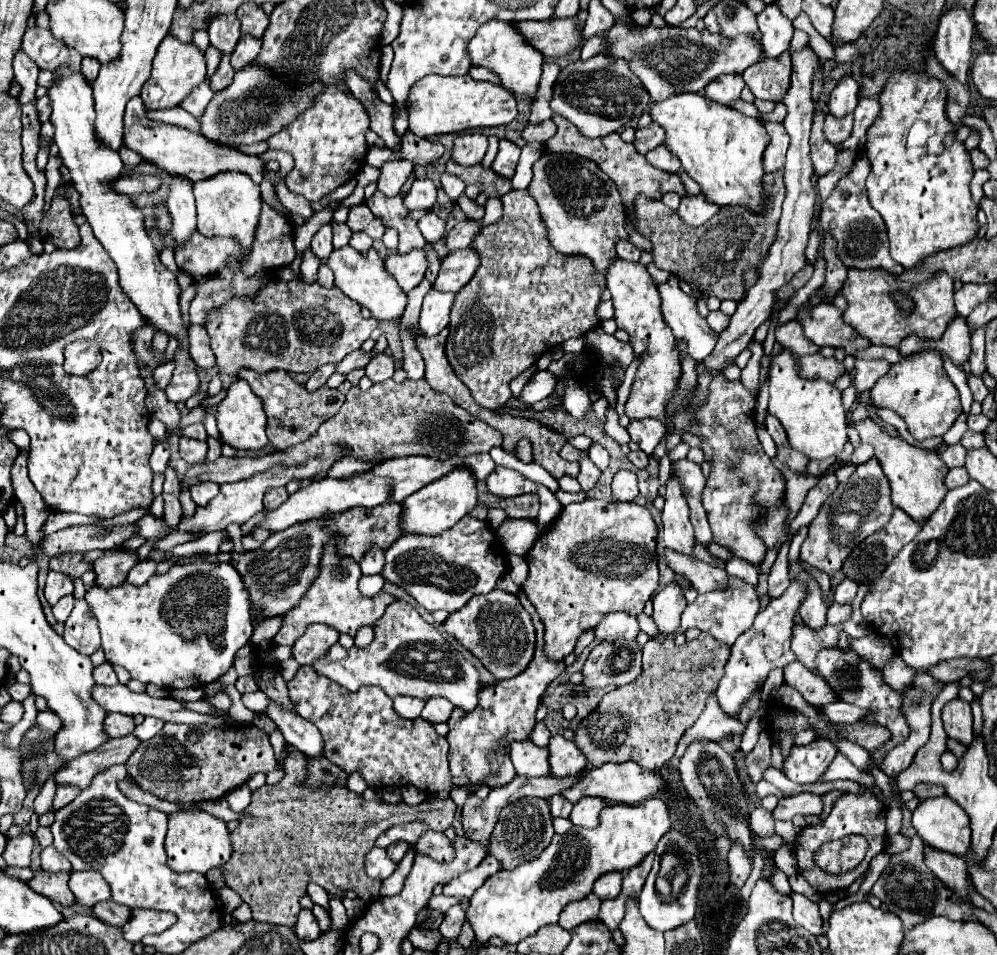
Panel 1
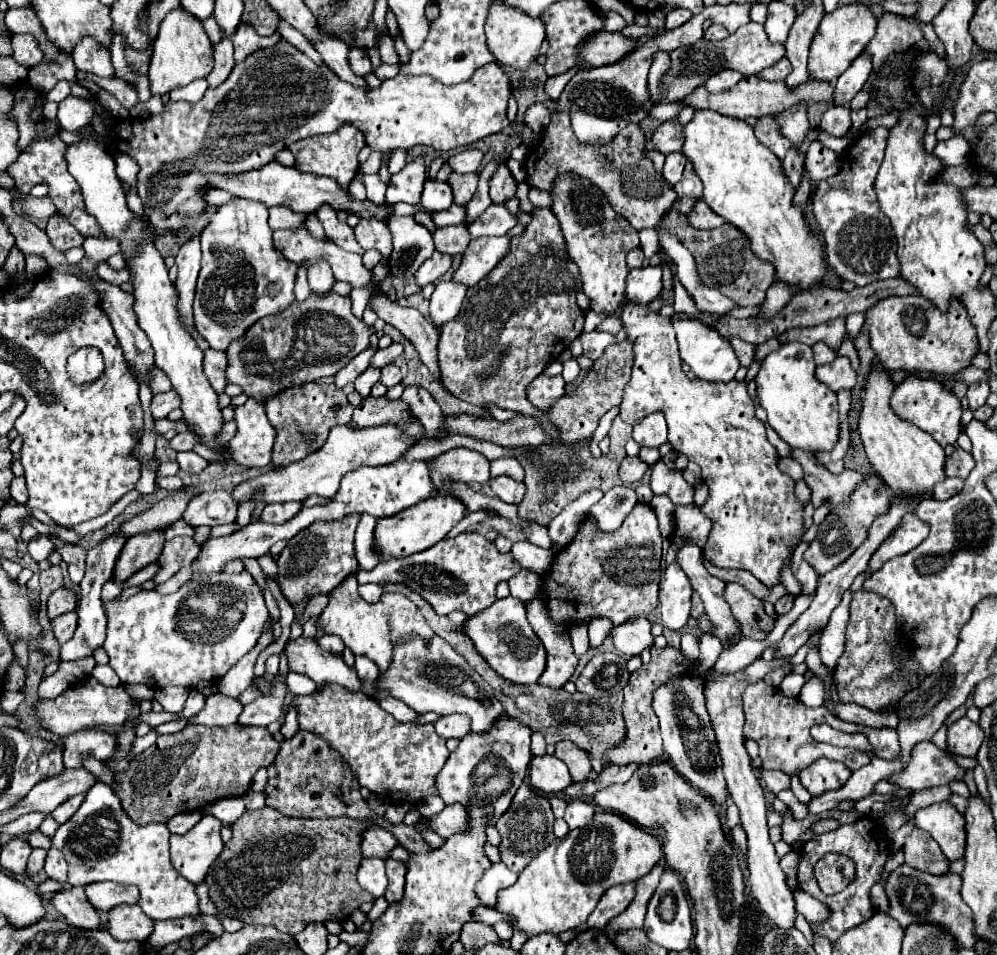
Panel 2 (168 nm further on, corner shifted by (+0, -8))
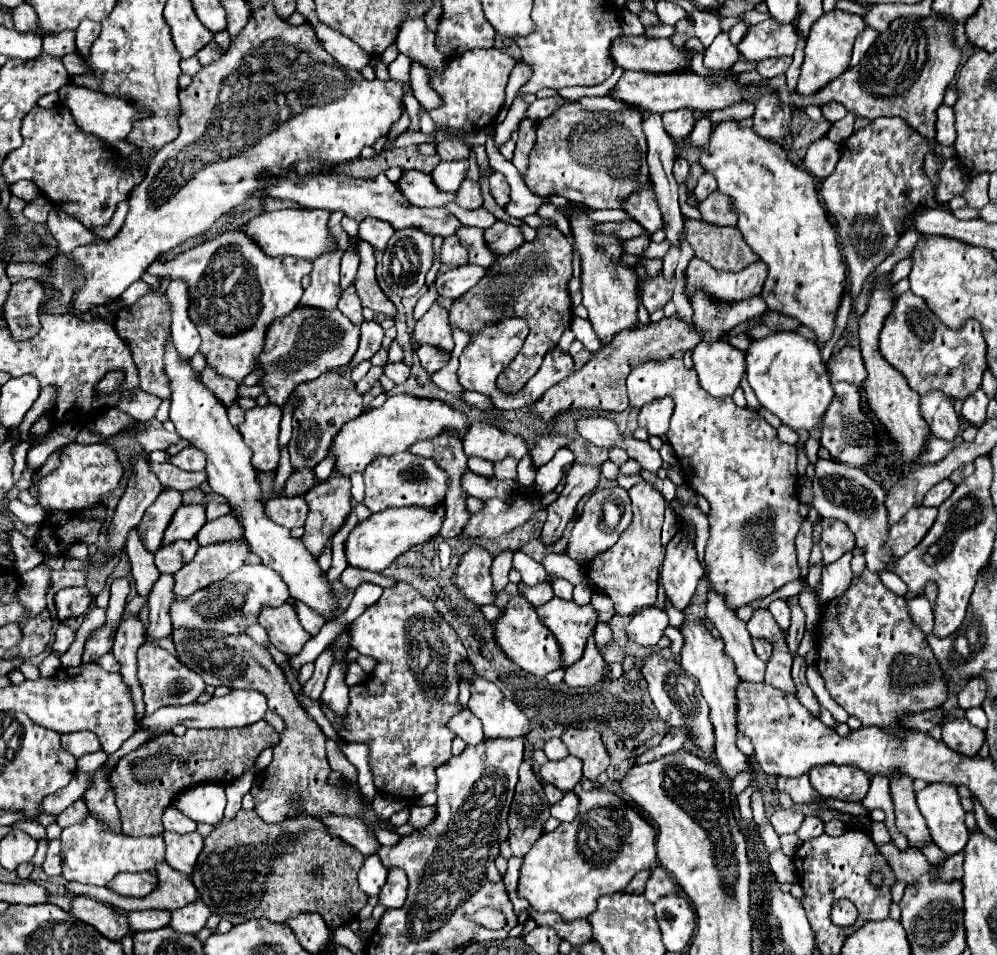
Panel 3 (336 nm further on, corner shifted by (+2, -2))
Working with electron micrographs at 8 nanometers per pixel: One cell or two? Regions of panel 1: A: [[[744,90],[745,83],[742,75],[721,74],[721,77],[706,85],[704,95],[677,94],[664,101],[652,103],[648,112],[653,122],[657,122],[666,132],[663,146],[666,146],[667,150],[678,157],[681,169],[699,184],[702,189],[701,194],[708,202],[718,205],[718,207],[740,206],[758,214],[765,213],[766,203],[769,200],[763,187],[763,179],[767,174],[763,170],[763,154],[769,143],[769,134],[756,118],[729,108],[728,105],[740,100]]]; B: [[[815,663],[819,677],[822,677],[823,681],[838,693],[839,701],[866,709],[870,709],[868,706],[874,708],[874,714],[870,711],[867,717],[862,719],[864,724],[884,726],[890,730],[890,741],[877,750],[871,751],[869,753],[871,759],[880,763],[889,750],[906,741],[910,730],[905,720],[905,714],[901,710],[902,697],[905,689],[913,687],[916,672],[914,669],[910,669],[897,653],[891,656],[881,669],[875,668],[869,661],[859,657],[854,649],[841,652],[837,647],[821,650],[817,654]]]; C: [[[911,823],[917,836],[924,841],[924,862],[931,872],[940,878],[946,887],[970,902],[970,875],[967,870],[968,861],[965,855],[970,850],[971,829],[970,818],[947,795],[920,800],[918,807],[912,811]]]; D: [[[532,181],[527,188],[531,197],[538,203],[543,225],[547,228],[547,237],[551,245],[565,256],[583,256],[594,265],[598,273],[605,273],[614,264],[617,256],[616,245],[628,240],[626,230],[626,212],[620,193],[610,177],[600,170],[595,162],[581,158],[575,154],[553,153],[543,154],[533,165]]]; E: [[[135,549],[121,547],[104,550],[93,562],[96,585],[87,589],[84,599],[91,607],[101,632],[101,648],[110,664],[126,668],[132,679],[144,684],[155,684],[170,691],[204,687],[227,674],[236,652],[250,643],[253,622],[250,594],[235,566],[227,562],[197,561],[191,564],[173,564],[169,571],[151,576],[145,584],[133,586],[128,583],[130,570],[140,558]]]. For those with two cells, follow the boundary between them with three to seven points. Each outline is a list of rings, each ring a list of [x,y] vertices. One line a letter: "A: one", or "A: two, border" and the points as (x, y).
A: two, border (704, 96), (716, 101), (727, 105)
B: two, border (881, 669), (883, 681), (894, 689), (902, 691)
C: two, border (925, 844), (943, 852), (954, 853), (964, 857)
D: one
E: two, border (126, 581), (109, 587), (96, 585)

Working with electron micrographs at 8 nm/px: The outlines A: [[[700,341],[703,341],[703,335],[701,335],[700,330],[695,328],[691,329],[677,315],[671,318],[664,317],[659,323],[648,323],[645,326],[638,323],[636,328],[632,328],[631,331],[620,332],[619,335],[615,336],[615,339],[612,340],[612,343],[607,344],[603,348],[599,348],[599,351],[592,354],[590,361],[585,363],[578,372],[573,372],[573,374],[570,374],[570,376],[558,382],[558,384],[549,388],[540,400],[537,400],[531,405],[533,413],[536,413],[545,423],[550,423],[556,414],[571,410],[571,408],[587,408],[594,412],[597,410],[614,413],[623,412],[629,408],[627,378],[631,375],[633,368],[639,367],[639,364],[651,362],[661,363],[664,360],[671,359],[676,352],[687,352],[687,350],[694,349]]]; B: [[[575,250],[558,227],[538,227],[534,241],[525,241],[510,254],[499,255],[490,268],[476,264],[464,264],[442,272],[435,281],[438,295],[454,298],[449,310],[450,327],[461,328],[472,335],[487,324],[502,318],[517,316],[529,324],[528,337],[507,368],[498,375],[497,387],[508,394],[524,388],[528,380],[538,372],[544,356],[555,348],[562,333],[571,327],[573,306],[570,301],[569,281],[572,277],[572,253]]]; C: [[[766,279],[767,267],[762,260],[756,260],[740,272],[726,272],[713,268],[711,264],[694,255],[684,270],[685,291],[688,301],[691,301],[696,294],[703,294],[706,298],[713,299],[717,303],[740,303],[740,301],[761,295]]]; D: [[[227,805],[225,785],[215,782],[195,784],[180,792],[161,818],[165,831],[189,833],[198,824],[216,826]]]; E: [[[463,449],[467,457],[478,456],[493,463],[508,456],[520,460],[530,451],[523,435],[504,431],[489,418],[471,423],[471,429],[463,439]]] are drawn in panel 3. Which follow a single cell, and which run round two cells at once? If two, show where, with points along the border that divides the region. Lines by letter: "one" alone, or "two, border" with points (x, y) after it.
A: one
B: two, border (487, 269), (486, 273), (474, 286), (455, 299)
C: one
D: two, border (171, 807), (175, 807), (196, 823)
E: one

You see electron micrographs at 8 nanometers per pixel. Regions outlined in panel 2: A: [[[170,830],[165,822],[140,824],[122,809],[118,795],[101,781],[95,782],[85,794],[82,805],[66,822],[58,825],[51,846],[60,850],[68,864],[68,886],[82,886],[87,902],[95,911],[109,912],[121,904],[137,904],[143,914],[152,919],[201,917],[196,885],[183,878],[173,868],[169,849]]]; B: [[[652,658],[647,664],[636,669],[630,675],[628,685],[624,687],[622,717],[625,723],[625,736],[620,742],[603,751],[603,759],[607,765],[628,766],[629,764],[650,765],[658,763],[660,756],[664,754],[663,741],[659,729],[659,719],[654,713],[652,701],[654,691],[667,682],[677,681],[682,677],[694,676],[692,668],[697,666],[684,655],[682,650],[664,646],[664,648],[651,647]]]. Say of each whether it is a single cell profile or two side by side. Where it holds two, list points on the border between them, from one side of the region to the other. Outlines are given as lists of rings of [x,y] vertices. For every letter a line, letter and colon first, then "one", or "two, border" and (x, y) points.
A: two, border (84, 887), (93, 881), (104, 880), (130, 884), (138, 890), (137, 903)
B: one

